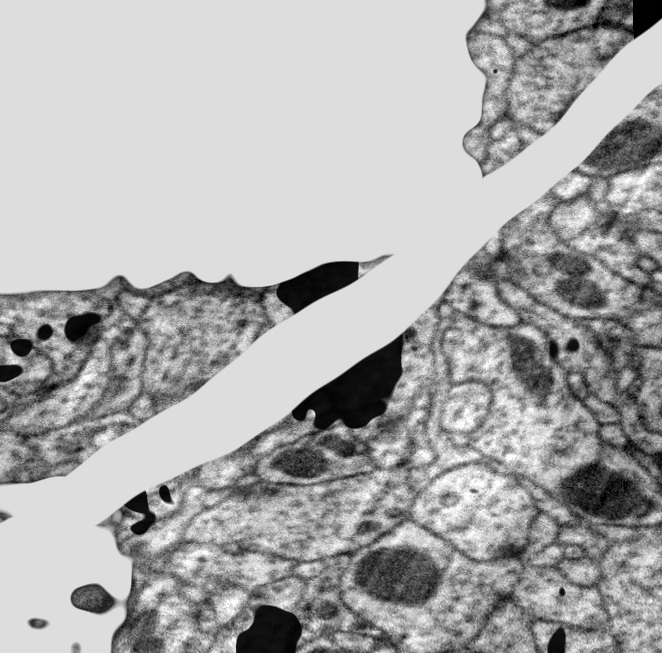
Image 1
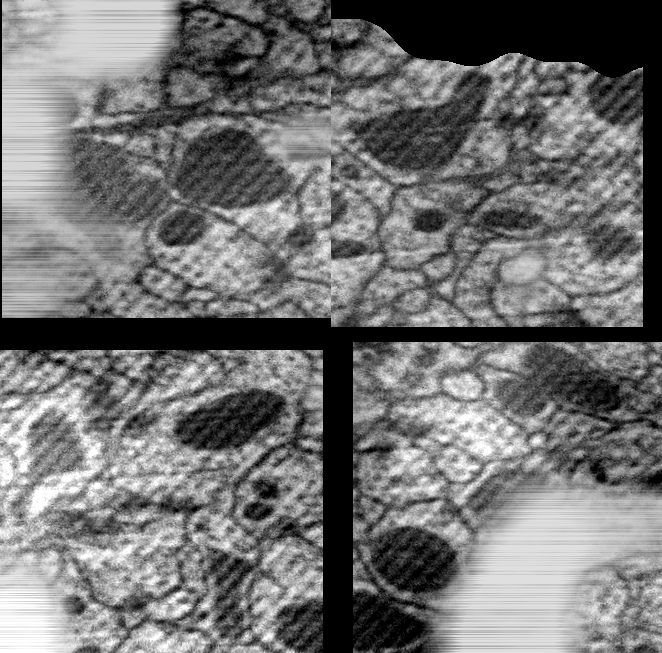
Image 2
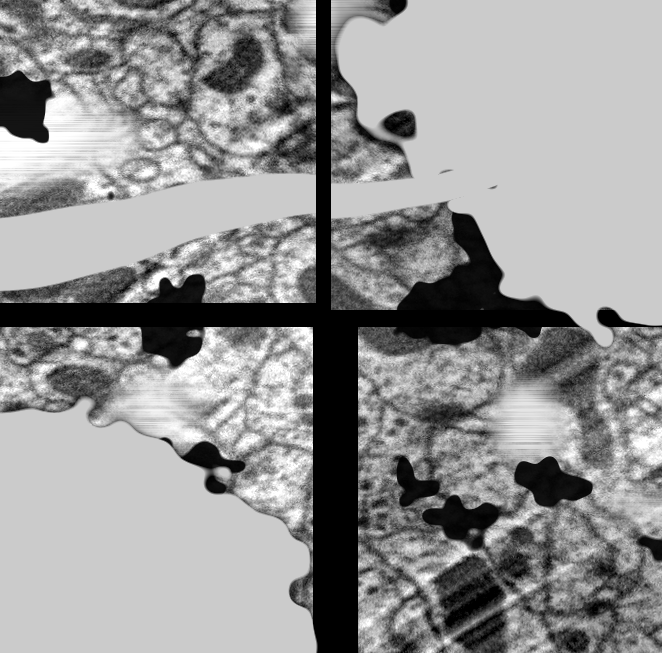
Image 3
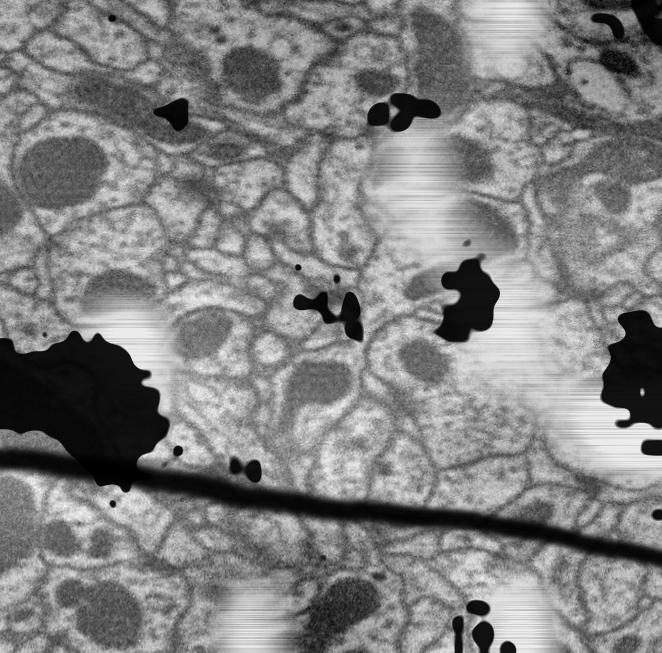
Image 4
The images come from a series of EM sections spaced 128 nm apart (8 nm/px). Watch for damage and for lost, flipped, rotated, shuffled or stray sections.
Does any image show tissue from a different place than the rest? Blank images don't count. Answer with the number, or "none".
none

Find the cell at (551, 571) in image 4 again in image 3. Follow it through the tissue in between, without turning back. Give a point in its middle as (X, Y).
(518, 542)

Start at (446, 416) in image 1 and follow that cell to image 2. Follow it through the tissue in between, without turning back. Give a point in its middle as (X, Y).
(456, 467)

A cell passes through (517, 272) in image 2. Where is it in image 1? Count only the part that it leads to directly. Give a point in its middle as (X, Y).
(566, 185)

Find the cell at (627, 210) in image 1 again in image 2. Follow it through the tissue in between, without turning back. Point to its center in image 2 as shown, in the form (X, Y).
(602, 253)

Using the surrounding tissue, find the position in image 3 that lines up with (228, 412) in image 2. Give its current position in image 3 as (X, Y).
(338, 303)

